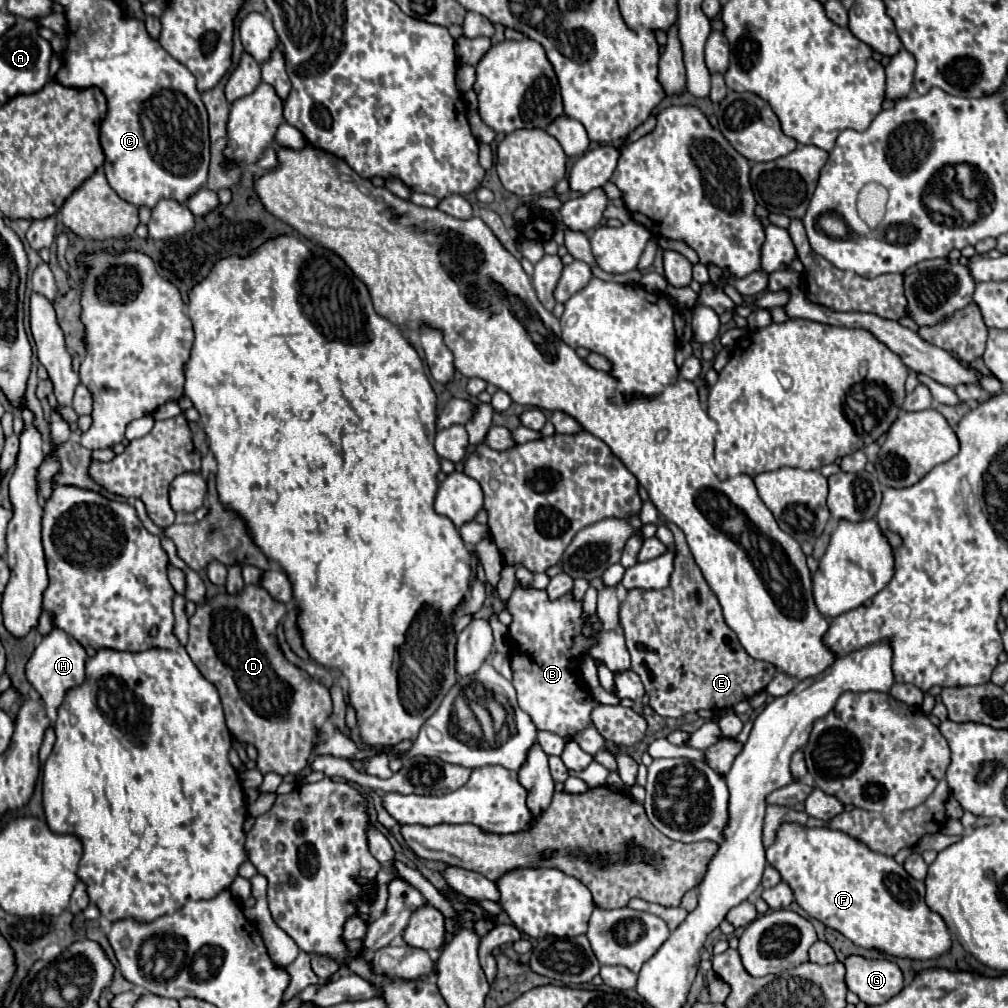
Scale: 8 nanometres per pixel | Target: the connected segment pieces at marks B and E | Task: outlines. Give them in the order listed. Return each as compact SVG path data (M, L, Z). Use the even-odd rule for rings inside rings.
M516 585L508 599L508 609L514 617L510 625L510 639L516 645L512 651L512 683L518 693L520 709L530 715L538 731L550 731L560 737L578 733L592 725L590 711L598 703L592 699L588 687L578 679L578 663L574 659L582 657L590 647L590 641L580 633L582 603L574 601L572 595L548 601L546 591L520 589Z
M666 523L674 533L676 561L670 585L660 591L632 589L620 605L620 625L626 635L632 669L646 687L650 707L662 717L682 717L698 709L732 709L736 703L764 691L776 667L752 659L736 633L726 625L718 597L702 577L684 533Z

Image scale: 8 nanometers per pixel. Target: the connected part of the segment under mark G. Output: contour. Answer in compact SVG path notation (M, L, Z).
M850 955L844 959L844 967L846 987L868 1007L888 1001L904 987L902 971L894 961Z

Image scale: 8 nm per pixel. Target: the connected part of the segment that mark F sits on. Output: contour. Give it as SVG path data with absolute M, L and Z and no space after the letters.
M782 823L776 831L776 841L766 849L768 863L782 875L794 891L796 903L826 927L836 929L850 941L866 949L878 949L894 957L934 959L950 949L950 931L944 919L934 913L924 901L924 883L912 879L894 857L874 853L862 841L844 831L828 827L806 827L800 823Z

